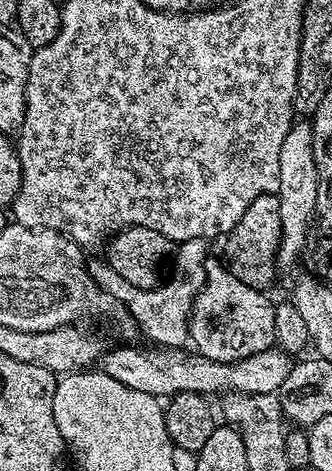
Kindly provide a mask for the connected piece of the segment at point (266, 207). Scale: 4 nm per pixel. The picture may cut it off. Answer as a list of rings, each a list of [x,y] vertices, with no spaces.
[[[275,193],[270,195],[258,195],[250,207],[246,207],[242,219],[234,223],[234,227],[226,235],[224,245],[224,257],[226,268],[246,287],[254,287],[261,291],[268,291],[268,288],[275,283],[278,278],[276,267],[276,256],[280,246],[280,236],[282,235],[282,219],[278,212],[280,198]]]

